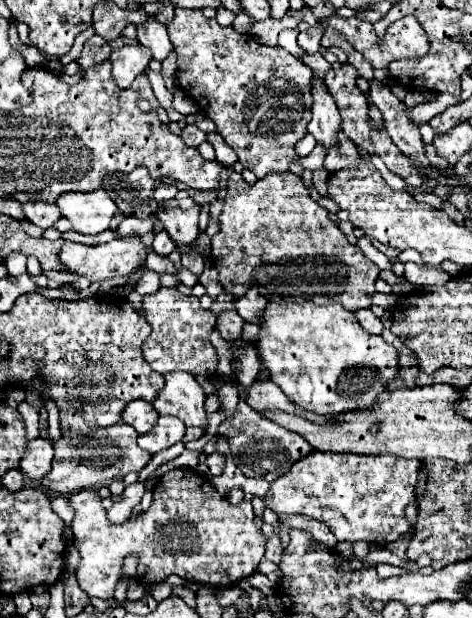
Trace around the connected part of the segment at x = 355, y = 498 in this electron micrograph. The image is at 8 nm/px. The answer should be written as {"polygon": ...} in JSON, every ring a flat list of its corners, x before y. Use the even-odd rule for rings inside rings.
{"polygon":[[312,452,270,484,264,504,276,514,306,514,324,522,338,542,366,540,376,546,396,542,410,530,404,516,406,504,414,502,414,486,420,462,398,456,358,456]]}

